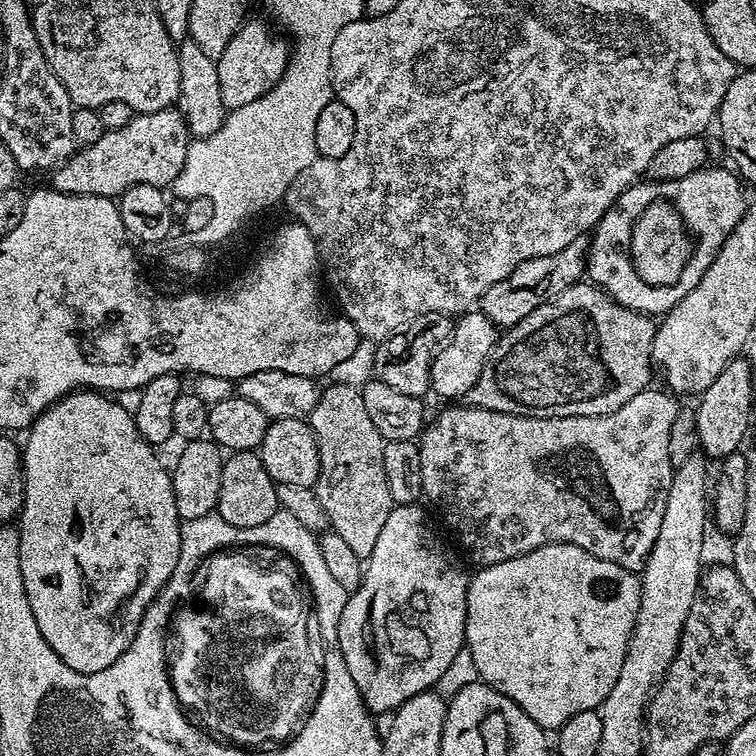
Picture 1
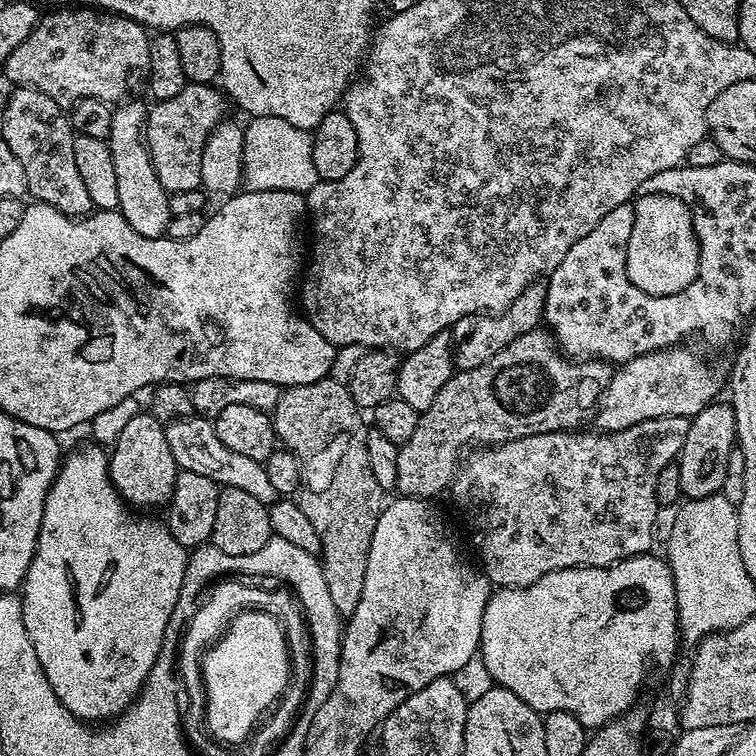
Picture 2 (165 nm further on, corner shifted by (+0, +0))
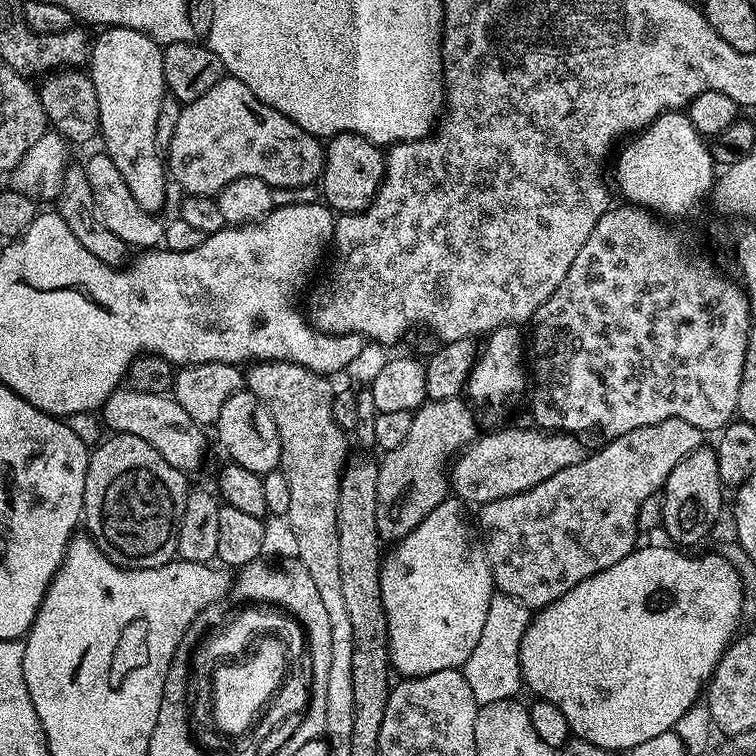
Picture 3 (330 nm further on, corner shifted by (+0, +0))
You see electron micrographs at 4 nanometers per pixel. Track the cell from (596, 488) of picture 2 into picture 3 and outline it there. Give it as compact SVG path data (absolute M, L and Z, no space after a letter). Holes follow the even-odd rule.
M680 418L655 422L654 425L611 437L605 443L608 445L598 449L593 456L592 453L585 455L582 462L566 466L566 470L558 470L554 478L546 478L546 482L538 482L538 486L522 494L483 505L479 509L478 532L495 587L530 610L539 610L562 598L566 590L574 590L578 582L614 566L614 562L622 562L622 558L630 555L638 544L638 506L642 506L650 494L663 489L666 478L670 478L670 470L674 470L674 466L678 466L678 462L682 462L682 458L695 448L701 447L705 443L704 438L703 431Z

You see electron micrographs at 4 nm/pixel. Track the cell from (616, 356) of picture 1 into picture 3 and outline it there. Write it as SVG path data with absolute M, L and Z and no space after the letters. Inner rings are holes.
M457 398L454 400L428 400L427 402L420 405L415 412L412 413L412 421L410 422L410 430L407 434L407 437L402 441L402 446L398 446L398 450L390 450L389 452L383 453L378 460L378 534L380 535L381 541L388 542L399 542L404 540L415 528L419 525L420 522L439 503L443 502L450 496L450 476L449 468L450 461L459 453L461 450L468 447L473 440L477 439L478 431L476 432L476 420L472 417L472 412L463 404L463 399Z

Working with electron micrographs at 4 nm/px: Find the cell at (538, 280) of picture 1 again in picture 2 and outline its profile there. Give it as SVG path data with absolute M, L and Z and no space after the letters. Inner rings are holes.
M533 282L526 286L526 290L522 290L522 294L518 294L518 298L514 298L514 302L505 312L467 316L453 324L450 335L455 367L467 370L482 366L482 362L490 362L490 358L494 358L494 354L498 354L502 346L510 346L514 338L529 335L533 331L531 328L536 323L538 325L541 323L547 294L547 283Z

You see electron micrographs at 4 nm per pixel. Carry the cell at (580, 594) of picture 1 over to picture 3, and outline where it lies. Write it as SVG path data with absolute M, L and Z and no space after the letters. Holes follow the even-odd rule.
M652 544L649 548L637 547L622 562L614 562L606 570L578 582L574 590L566 590L562 598L539 609L531 617L526 634L520 643L520 679L523 687L533 693L533 697L554 702L562 714L566 714L566 722L570 726L572 736L580 739L585 745L594 743L605 747L615 754L627 753L639 743L675 729L678 718L686 714L701 699L706 685L712 679L712 671L718 666L722 654L737 635L736 627L740 624L740 611L744 608L744 584L740 581L741 569L733 564L725 555L688 557L684 550L675 547L663 548L660 544Z

